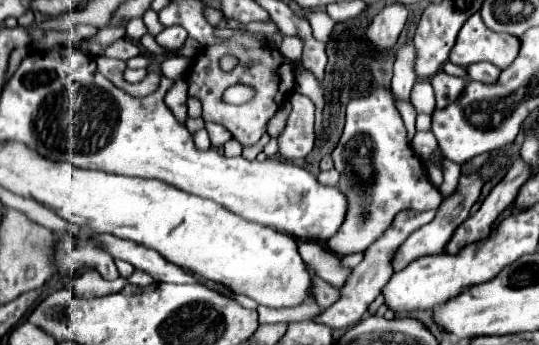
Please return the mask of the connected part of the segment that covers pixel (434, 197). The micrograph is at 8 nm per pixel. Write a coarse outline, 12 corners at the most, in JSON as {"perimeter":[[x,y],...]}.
{"perimeter":[[389,89],[347,105],[331,157],[349,205],[325,241],[365,251],[443,201]]}

